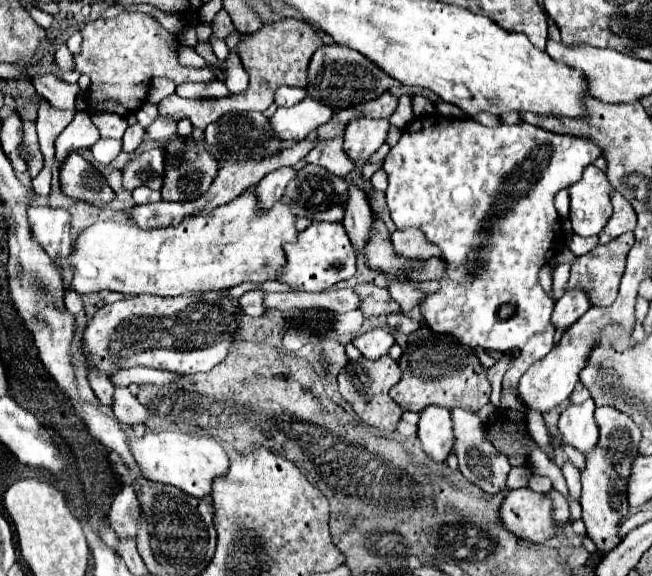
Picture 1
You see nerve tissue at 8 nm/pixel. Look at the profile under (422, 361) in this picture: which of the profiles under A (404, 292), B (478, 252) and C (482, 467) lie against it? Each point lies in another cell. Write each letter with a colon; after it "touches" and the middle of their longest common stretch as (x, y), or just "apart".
A: apart
B: touches (456, 340)
C: touches (468, 409)

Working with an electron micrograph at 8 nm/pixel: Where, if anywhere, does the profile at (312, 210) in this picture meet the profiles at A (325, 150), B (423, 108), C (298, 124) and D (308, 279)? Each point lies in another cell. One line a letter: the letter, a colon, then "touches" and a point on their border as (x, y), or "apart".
A: touches (326, 169)
B: apart
C: apart
D: touches (326, 221)

